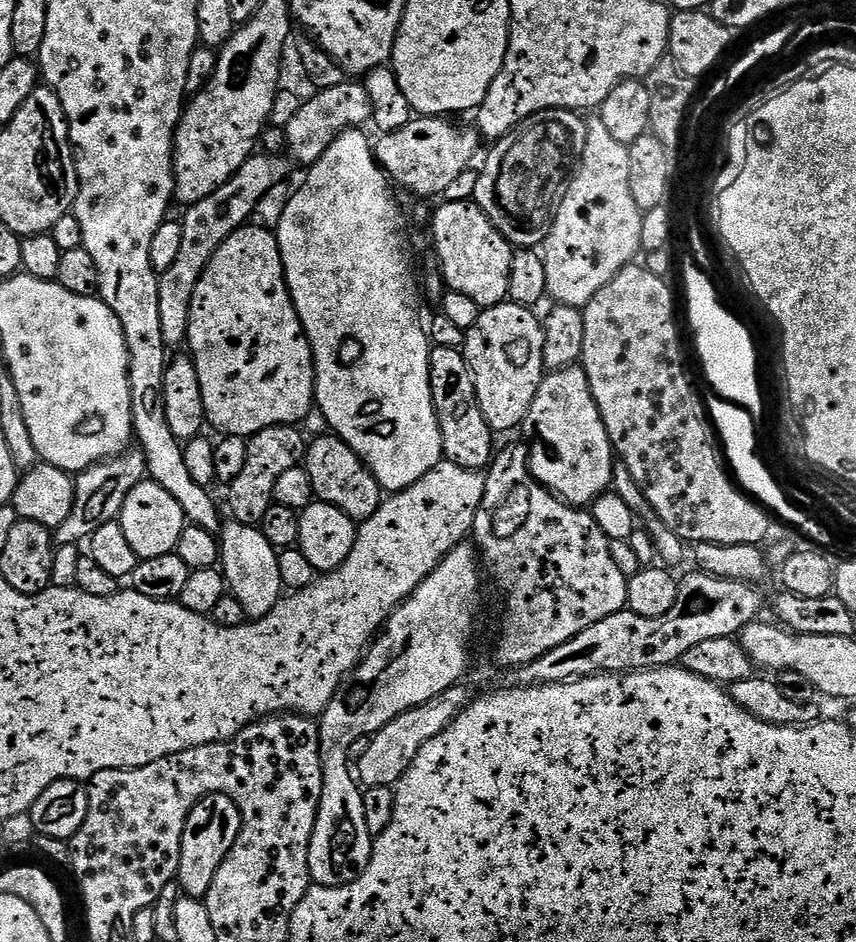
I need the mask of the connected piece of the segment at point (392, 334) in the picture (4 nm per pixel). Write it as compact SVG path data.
M348 128L342 134L338 134L338 138L334 138L334 142L330 142L330 150L326 150L326 154L322 154L322 158L316 164L311 165L311 167L307 169L307 172L308 177L305 178L304 185L302 185L292 197L290 195L287 197L284 206L284 213L282 214L279 224L275 225L274 231L276 234L276 241L280 247L280 253L282 254L282 262L284 263L284 273L286 274L288 289L292 295L294 306L298 310L298 318L302 322L306 338L312 347L312 357L314 358L314 366L316 367L316 399L314 404L315 407L320 408L322 414L325 415L329 429L331 429L335 435L339 436L341 440L345 440L346 443L350 445L358 455L360 455L362 462L374 474L376 481L380 483L381 489L383 489L385 493L395 494L403 490L403 488L414 486L414 482L418 482L418 478L422 478L426 474L430 474L430 470L434 470L434 466L438 466L445 459L444 443L442 442L442 434L440 433L440 423L436 417L436 407L432 401L432 383L430 382L432 348L430 347L429 333L426 331L425 321L420 321L420 300L422 301L422 288L418 283L418 276L416 280L416 268L414 265L412 265L412 252L410 249L408 249L408 240L403 236L402 233L400 233L400 231L402 231L404 228L404 212L402 209L400 209L400 204L398 201L396 201L395 194L392 193L393 185L390 183L388 173L385 172L384 169L380 167L380 163L376 161L373 141L371 139L368 141L367 134L364 133L364 130L361 130L360 128Z

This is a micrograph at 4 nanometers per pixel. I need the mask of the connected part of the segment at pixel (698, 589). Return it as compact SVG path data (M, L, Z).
M692 570L679 585L680 596L662 618L642 618L627 610L610 614L610 618L594 622L594 626L570 638L570 642L562 642L562 646L554 646L554 650L542 654L542 658L515 669L515 683L520 686L566 684L582 676L676 666L686 650L710 638L735 637L759 617L756 615L760 612L760 596L747 580L731 580Z

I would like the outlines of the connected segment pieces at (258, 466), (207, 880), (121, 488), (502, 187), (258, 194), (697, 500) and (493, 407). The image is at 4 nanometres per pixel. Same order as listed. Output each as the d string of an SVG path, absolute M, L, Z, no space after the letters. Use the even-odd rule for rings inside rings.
M283 424L254 434L248 440L246 466L242 474L238 474L238 478L234 478L234 482L226 488L231 519L259 526L262 518L266 518L266 510L270 510L274 503L274 486L278 486L278 478L282 478L286 470L297 468L305 456L306 436L299 427Z
M211 792L209 796L203 796L196 803L184 823L176 871L176 880L183 895L193 896L196 900L204 900L207 897L210 886L214 882L214 874L218 874L230 850L234 850L234 842L238 842L238 834L241 830L242 814L229 793Z
M129 450L110 460L101 460L99 464L79 473L75 477L74 510L70 518L62 522L62 526L54 529L55 543L79 545L81 542L91 540L94 530L99 530L100 527L106 526L106 522L119 517L122 506L126 502L126 494L130 494L134 486L138 486L145 480L147 470L143 452Z
M551 108L545 112L534 114L530 118L526 118L519 124L518 127L507 132L503 138L495 141L491 145L492 153L484 160L484 169L480 172L480 177L476 180L476 196L474 196L474 203L482 209L492 220L492 224L504 237L508 239L508 243L516 248L536 248L543 245L544 239L548 237L548 231L552 229L552 217L556 215L556 206L560 203L561 195L573 175L574 169L579 165L580 155L586 146L586 130L588 129L585 117L579 111L571 108Z
M254 154L229 180L210 198L202 198L202 202L191 205L182 216L182 246L170 270L159 273L158 286L158 318L162 318L162 338L164 347L176 350L188 339L190 326L190 302L194 302L194 286L198 286L198 278L210 266L210 258L240 228L249 223L248 220L257 211L261 200L265 199L288 176L288 164L283 155Z
M633 262L623 268L606 286L602 286L602 290L598 290L598 294L594 294L591 302L582 309L586 331L582 337L582 354L579 363L585 370L586 378L589 379L590 392L594 396L594 402L597 403L598 414L606 426L606 434L612 443L613 453L626 464L630 475L638 484L638 488L642 490L647 502L678 538L692 546L697 544L763 545L763 540L767 538L768 531L772 528L766 514L768 512L755 499L749 498L737 487L726 467L726 460L722 455L721 445L718 443L717 431L713 427L713 417L710 415L709 405L706 400L704 404L695 382L692 381L691 374L688 373L687 366L684 365L684 348L680 345L680 332L676 329L676 304L672 301L672 288L668 283L667 279L652 274L644 266Z
M505 302L483 309L472 328L467 329L463 354L474 378L482 414L493 433L508 432L525 423L535 395L543 382L544 326L532 308Z

